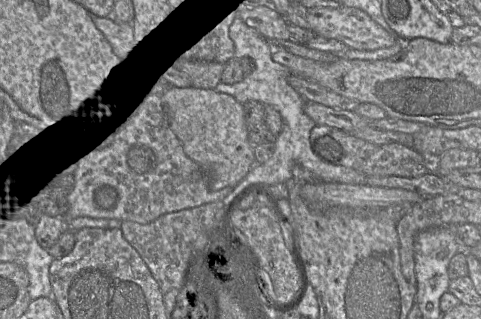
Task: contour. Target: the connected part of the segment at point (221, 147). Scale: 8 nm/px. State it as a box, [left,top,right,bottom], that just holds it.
[161,87,255,190]

